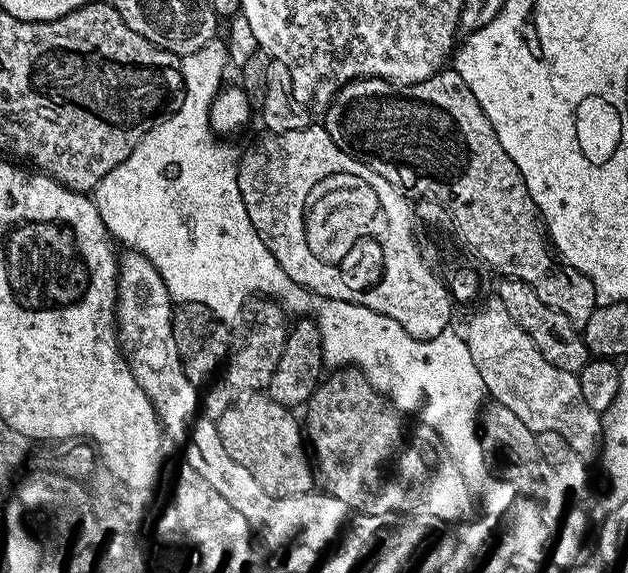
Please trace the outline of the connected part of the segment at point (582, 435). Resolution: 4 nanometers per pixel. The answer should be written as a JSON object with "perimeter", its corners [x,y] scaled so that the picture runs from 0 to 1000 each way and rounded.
{"perimeter":[[[782,518],[750,553],[739,590],[752,616],[752,630],[758,630],[758,644],[764,644],[764,658],[771,658],[775,691],[791,709],[815,714],[815,721],[822,721],[822,728],[828,728],[828,735],[852,756],[892,756],[892,763],[898,763],[898,770],[930,798],[954,792],[959,724],[930,700],[919,653],[885,644],[885,637],[866,630],[847,588],[841,588],[815,553],[809,553],[809,539],[803,539],[798,522]]]}

